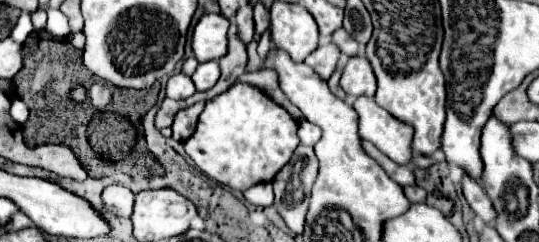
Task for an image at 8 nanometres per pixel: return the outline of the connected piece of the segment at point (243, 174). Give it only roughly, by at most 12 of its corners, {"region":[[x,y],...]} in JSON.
{"region":[[236,82],[204,106],[184,152],[244,192],[272,182],[298,122]]}

